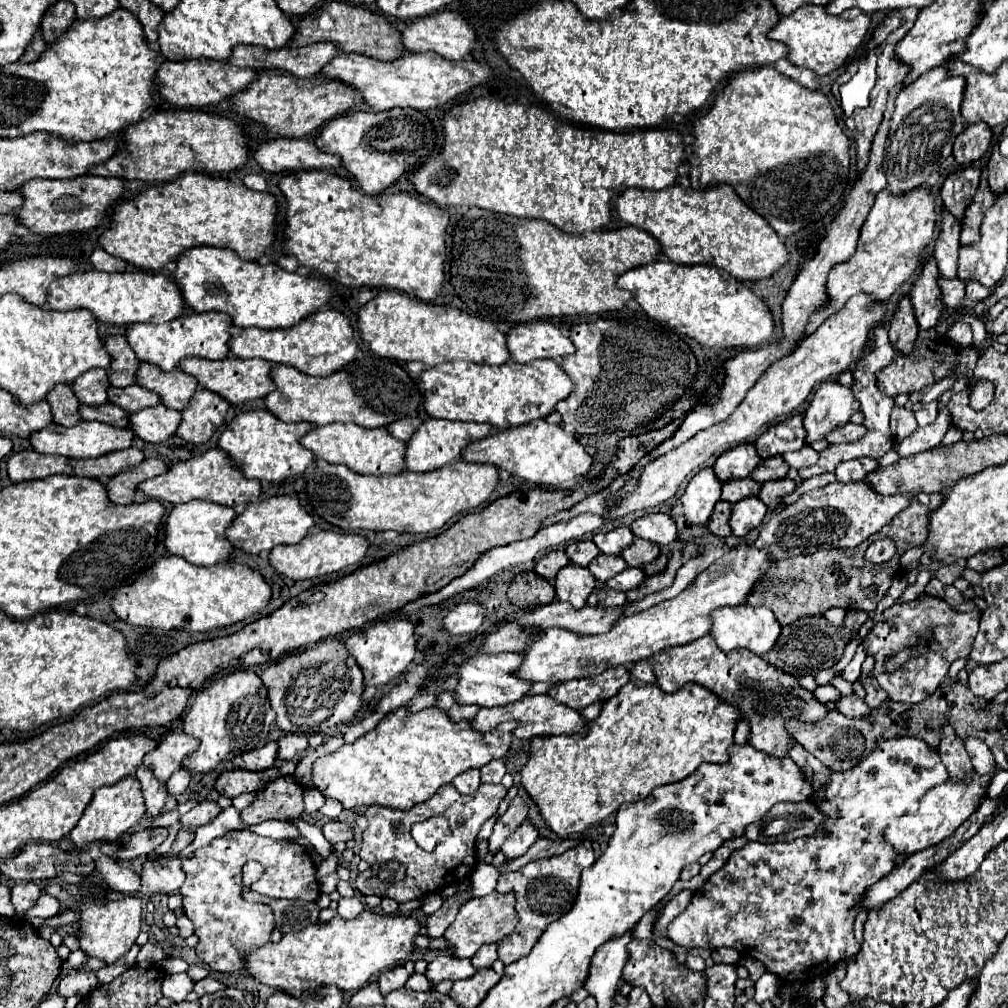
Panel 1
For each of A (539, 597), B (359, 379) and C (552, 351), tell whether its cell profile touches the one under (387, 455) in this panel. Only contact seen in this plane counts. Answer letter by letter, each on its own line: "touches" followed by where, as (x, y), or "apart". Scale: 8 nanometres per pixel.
A: apart
B: touches (350, 422)
C: apart

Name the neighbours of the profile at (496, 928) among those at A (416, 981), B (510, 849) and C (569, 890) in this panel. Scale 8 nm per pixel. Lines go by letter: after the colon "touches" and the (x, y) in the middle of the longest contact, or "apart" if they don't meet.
A: apart
B: apart
C: touches (515, 909)

